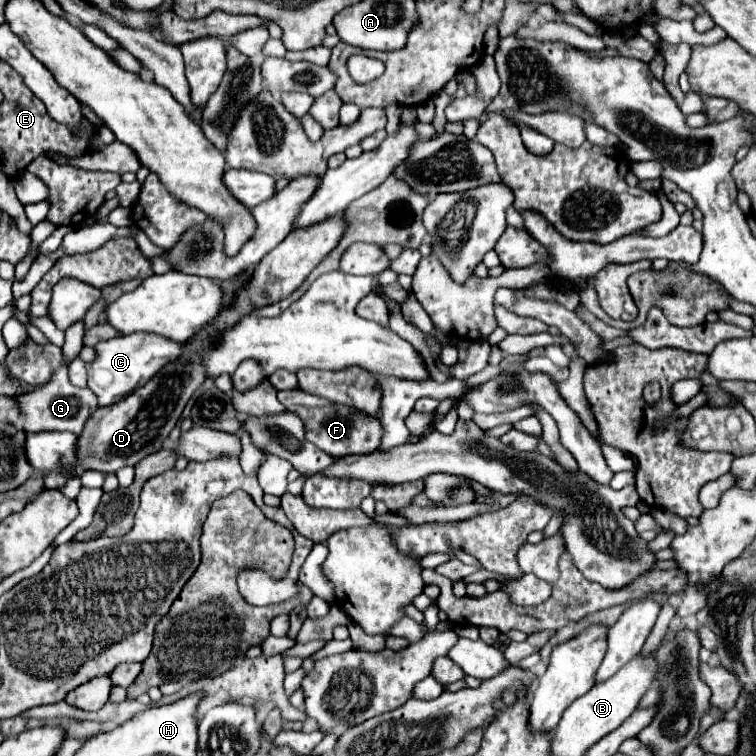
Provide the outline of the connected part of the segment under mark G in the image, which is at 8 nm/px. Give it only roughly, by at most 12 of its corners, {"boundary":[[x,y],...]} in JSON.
{"boundary":[[66,367],[18,397],[28,433],[80,435],[98,399]]}

